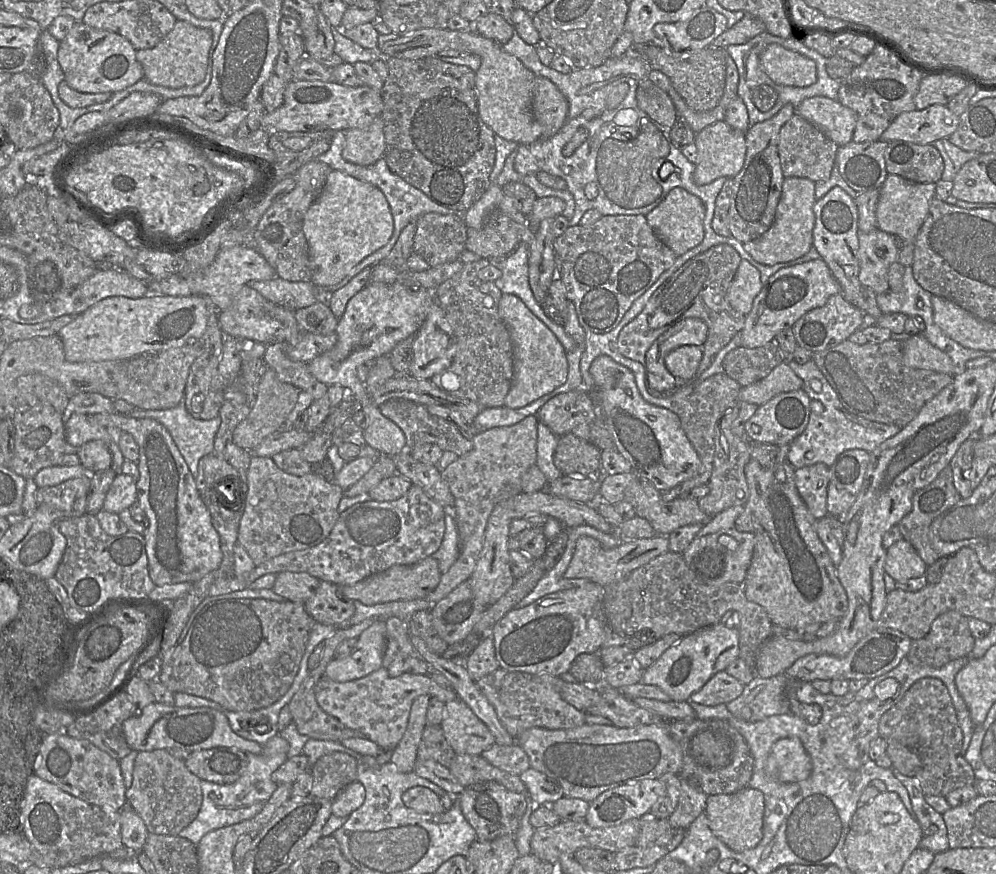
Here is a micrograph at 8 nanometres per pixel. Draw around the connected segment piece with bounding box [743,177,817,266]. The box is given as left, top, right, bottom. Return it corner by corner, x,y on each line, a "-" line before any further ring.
803,177
785,178
771,227
759,238
743,243
744,250
755,261
766,266
789,262
804,256
813,246
815,224
813,205
816,200
815,182

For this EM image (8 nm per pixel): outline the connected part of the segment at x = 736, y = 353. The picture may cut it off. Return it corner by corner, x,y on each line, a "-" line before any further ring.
774,341
757,348
740,346
725,356
723,373
744,387
762,380
782,362

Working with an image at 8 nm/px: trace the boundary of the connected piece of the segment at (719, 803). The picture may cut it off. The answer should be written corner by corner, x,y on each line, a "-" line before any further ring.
746,787
732,794
710,795
704,812
713,834
735,852
752,849
763,838
764,794
760,790

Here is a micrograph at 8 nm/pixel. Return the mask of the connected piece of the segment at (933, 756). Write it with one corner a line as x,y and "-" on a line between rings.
924,677
914,682
899,702
880,718
879,736
892,739
916,752
921,759
921,768
915,775
925,796
945,797
949,792
977,781
971,765
961,754
963,732
958,724
955,708
946,685
938,678

